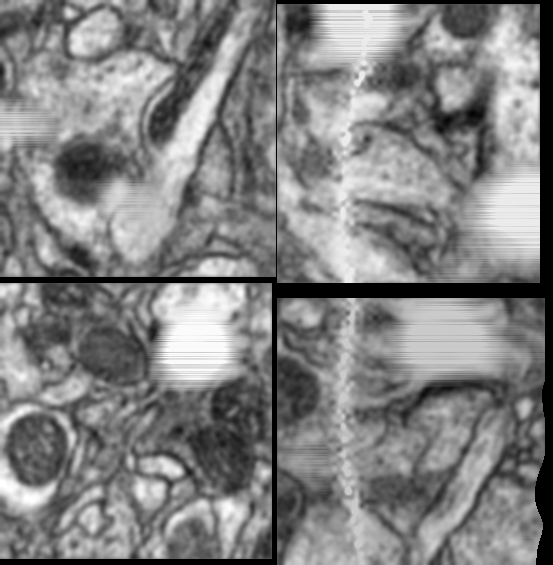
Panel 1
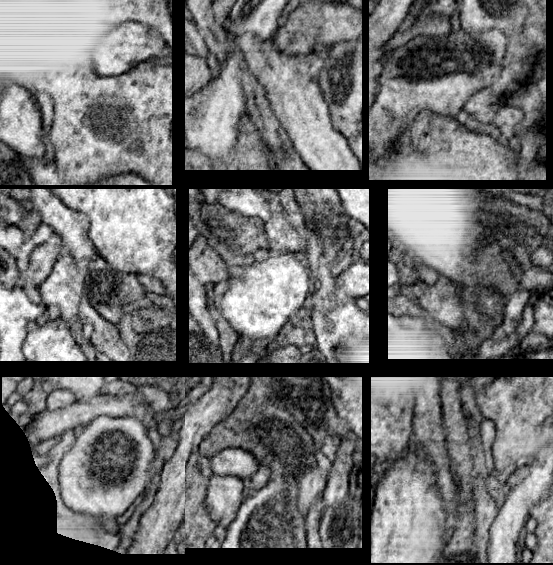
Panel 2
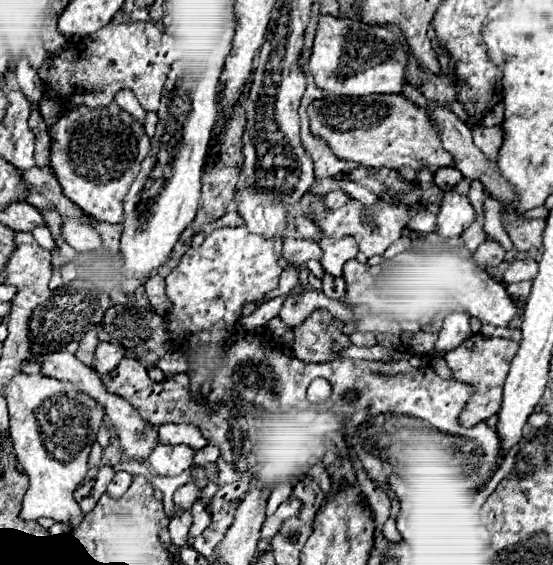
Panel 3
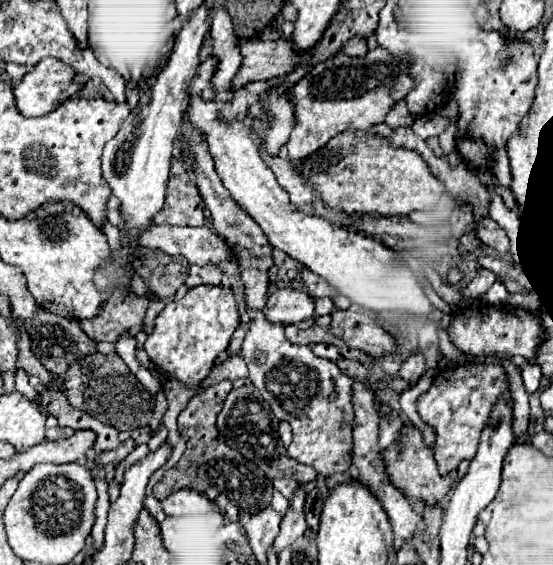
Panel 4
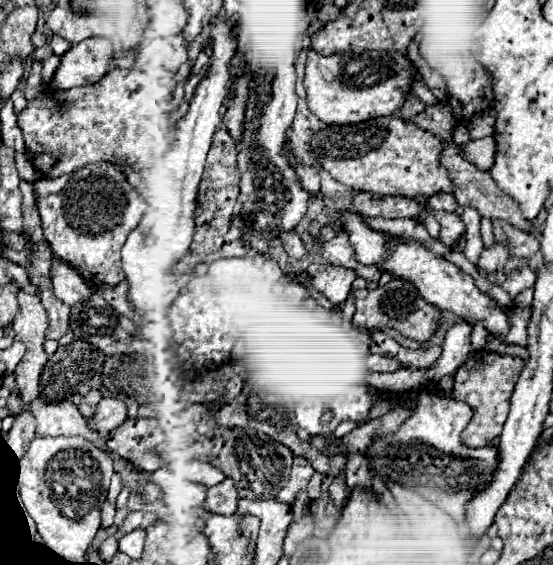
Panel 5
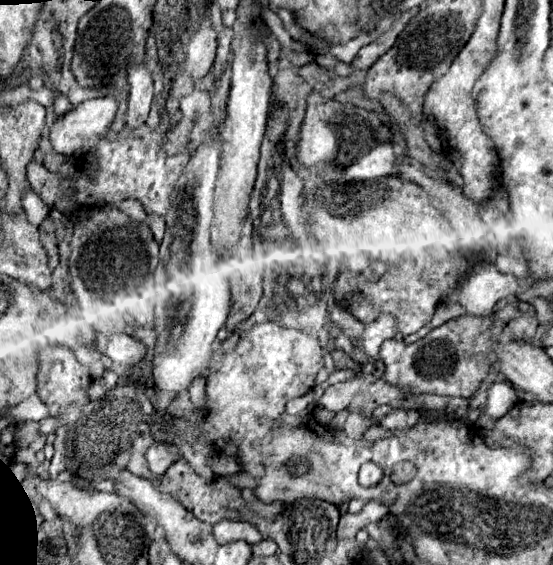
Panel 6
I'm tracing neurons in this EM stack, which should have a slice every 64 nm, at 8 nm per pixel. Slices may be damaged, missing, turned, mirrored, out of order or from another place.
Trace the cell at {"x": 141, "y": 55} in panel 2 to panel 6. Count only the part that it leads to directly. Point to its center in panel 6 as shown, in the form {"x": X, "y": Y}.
{"x": 75, "y": 134}

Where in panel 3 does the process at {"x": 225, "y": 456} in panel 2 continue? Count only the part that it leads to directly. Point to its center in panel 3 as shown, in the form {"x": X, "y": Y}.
{"x": 172, "y": 434}

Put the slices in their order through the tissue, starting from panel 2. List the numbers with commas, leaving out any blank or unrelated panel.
2, 4, 1, 5, 3, 6

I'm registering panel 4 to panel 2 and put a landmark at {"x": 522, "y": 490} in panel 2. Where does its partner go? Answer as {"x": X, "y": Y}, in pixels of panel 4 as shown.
{"x": 467, "y": 493}

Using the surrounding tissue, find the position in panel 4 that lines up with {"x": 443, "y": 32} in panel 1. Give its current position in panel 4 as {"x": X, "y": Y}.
{"x": 396, "y": 30}

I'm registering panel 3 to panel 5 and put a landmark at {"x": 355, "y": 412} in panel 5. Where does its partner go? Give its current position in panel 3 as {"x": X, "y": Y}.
{"x": 347, "y": 388}

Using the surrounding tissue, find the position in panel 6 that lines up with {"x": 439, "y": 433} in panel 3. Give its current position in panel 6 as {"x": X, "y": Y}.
{"x": 493, "y": 503}

